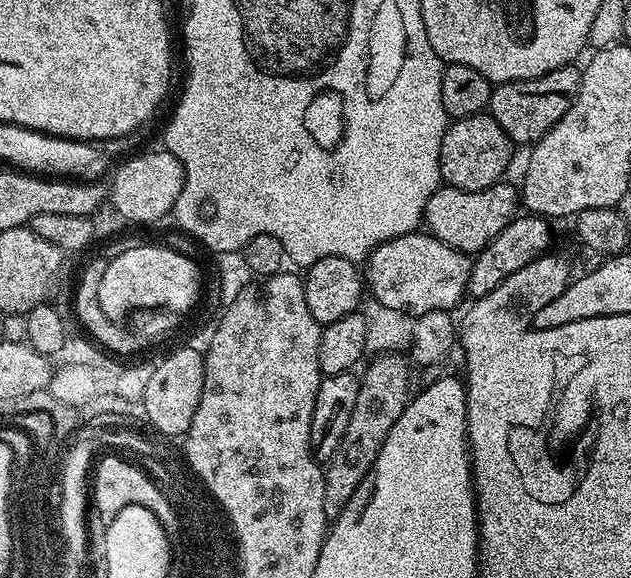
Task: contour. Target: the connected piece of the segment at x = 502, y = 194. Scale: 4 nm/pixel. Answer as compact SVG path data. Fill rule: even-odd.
M497 183L483 189L467 193L461 189L455 189L452 185L444 185L430 195L430 199L424 208L423 224L427 232L433 237L454 247L459 253L475 255L484 250L492 240L498 236L508 224L517 216L518 189L512 185Z

